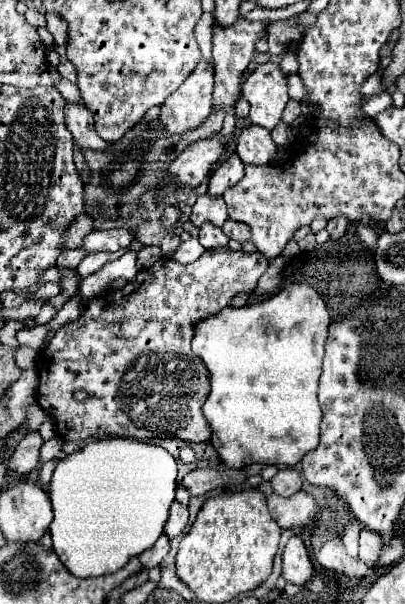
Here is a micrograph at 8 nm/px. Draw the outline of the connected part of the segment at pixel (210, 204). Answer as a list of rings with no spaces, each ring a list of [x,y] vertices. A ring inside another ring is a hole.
[[[200,195],[196,205],[192,207],[192,215],[190,215],[190,223],[194,227],[200,227],[204,221],[222,227],[222,223],[226,221],[226,203],[222,201],[222,197],[212,199],[210,195]]]

